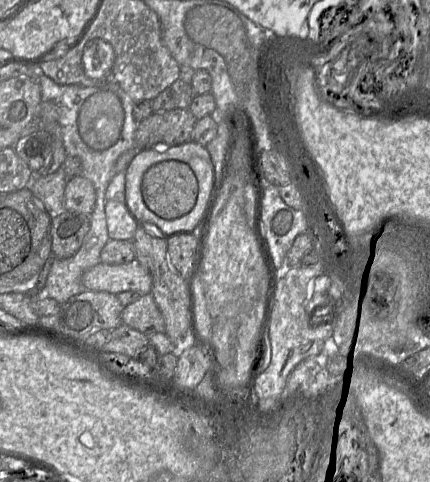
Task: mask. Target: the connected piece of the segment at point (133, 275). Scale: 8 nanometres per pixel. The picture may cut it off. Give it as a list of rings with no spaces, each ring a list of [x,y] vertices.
[[[137,259],[122,264],[100,262],[83,273],[82,283],[86,290],[115,295],[125,291],[144,295],[152,290],[152,276]]]

